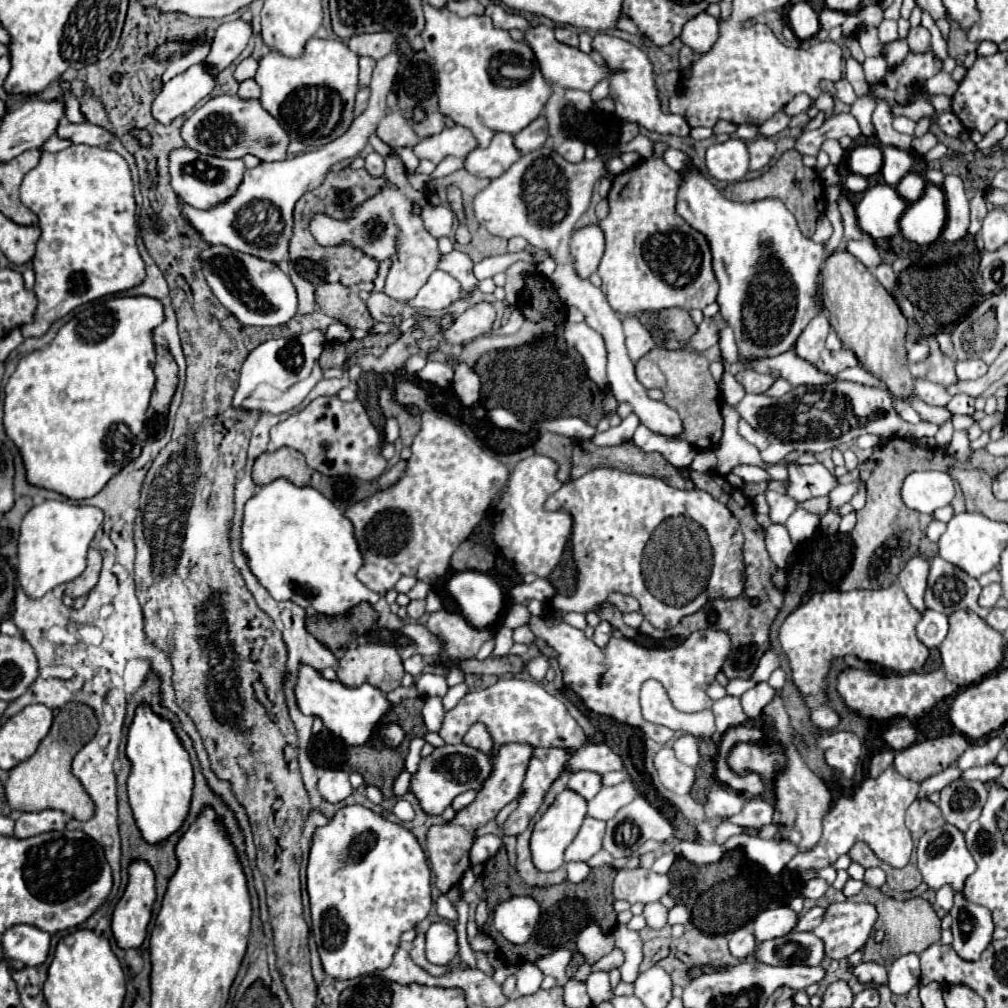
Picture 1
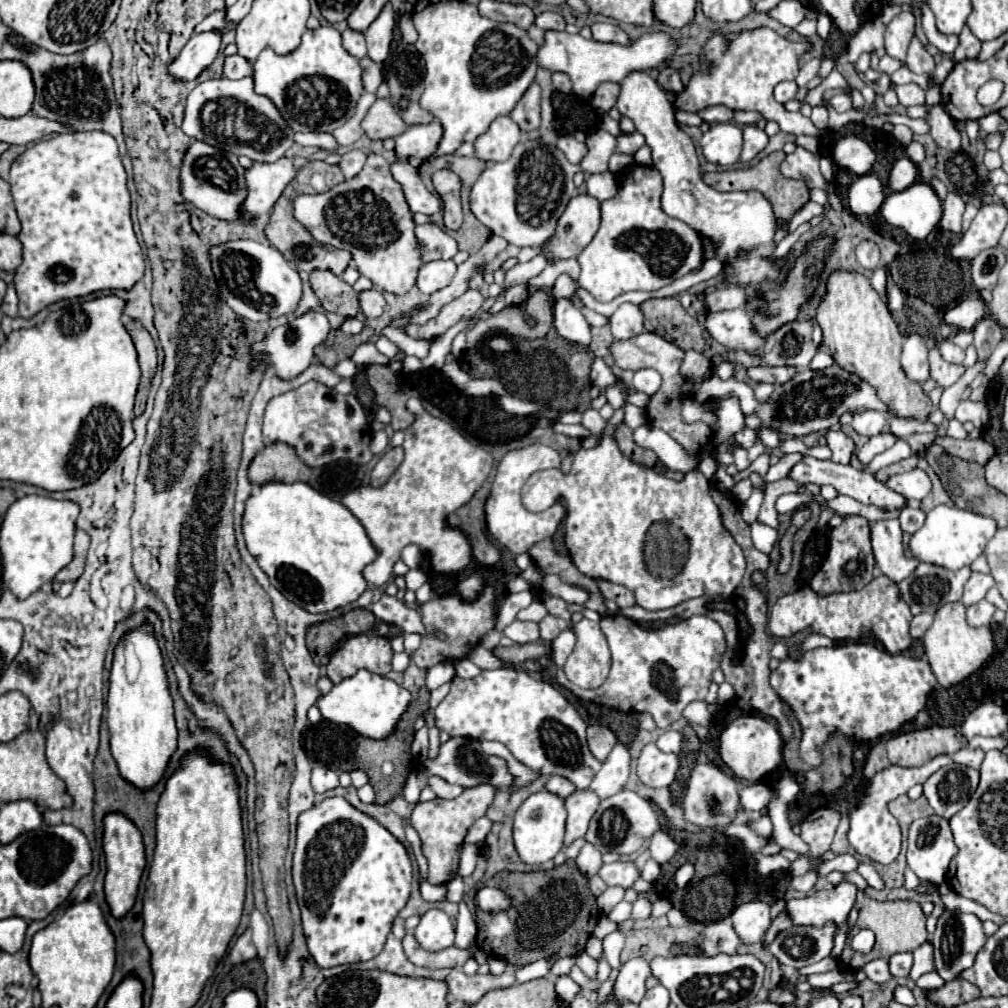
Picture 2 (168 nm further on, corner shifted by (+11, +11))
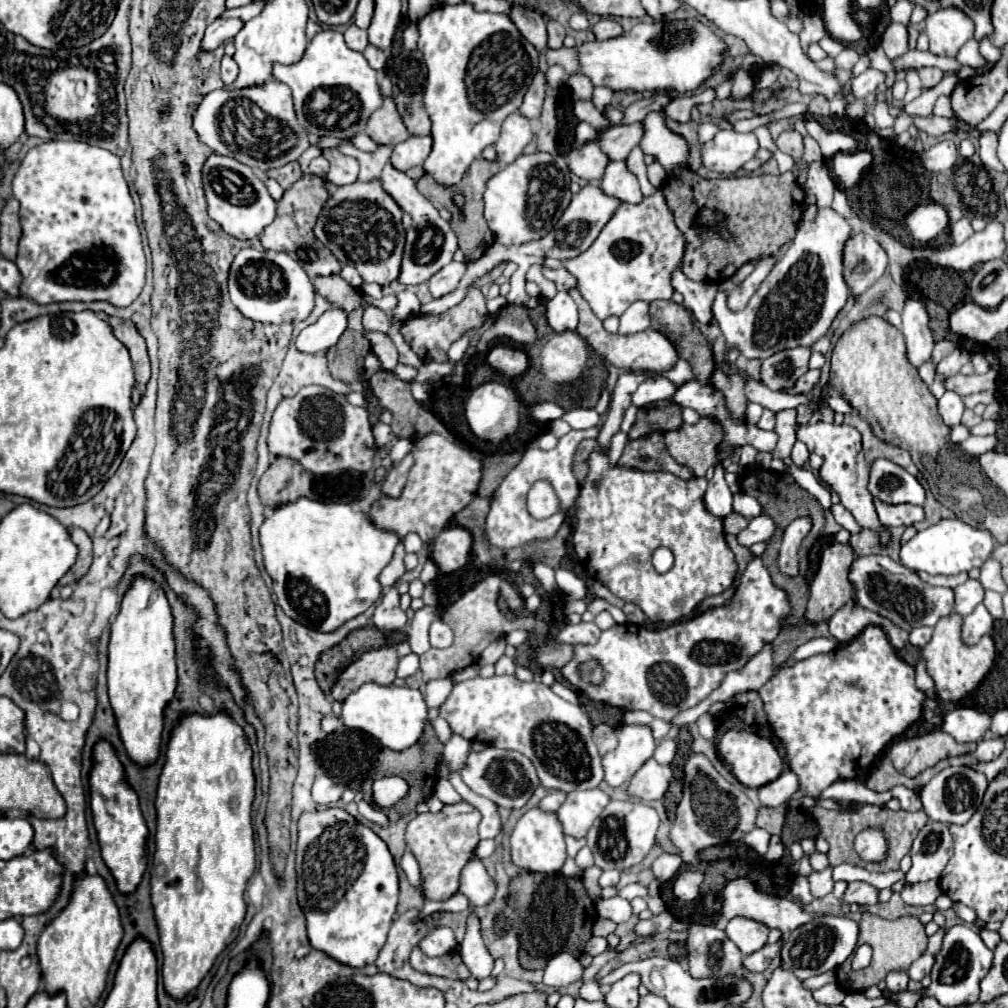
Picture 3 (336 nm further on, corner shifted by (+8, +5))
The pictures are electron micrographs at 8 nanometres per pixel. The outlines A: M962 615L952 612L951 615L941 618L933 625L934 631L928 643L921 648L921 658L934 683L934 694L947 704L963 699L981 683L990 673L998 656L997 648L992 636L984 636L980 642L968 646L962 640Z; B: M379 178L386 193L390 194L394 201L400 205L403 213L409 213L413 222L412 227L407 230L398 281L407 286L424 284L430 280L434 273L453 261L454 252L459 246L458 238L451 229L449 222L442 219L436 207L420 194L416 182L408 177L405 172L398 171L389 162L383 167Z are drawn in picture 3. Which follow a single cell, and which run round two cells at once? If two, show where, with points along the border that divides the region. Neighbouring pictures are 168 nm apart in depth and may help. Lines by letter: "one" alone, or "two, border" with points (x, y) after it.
A: one
B: one

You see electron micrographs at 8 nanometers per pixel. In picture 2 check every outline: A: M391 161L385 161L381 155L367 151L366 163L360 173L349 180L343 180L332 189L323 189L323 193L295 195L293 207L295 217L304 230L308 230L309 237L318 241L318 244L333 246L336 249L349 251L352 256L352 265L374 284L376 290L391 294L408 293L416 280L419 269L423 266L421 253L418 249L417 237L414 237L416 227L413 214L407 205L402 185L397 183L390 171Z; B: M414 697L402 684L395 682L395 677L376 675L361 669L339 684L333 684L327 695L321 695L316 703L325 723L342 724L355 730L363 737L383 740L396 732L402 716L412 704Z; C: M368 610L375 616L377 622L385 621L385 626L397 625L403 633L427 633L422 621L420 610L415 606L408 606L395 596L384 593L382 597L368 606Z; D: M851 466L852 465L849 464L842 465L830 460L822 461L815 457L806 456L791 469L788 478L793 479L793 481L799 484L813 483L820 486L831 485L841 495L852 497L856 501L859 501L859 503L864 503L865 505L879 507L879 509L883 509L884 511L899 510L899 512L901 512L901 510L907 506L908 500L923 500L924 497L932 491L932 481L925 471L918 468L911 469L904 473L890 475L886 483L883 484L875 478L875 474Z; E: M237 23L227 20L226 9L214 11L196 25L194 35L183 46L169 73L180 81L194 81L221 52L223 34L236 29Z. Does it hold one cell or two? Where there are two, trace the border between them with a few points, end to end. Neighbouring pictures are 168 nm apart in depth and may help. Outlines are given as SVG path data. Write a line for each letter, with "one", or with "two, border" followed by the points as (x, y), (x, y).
A: one
B: one
C: one
D: two, border (883, 484), (895, 490), (907, 500)
E: two, border (195, 32), (216, 28), (222, 34)

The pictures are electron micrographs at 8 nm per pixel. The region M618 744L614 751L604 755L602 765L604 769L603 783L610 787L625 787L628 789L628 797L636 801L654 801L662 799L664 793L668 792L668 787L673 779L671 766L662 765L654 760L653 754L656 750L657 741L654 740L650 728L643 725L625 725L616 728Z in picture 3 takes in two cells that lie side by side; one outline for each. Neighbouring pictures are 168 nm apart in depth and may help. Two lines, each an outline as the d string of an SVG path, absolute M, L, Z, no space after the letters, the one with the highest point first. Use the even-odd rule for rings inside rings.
M621 724L616 730L619 741L617 748L602 758L605 773L603 783L608 783L610 787L623 785L624 788L640 767L653 758L657 741L650 728L643 725Z
M648 759L640 770L632 776L631 781L626 785L628 797L636 801L654 801L662 799L664 793L668 792L668 787L673 779L671 766L662 765L654 760Z

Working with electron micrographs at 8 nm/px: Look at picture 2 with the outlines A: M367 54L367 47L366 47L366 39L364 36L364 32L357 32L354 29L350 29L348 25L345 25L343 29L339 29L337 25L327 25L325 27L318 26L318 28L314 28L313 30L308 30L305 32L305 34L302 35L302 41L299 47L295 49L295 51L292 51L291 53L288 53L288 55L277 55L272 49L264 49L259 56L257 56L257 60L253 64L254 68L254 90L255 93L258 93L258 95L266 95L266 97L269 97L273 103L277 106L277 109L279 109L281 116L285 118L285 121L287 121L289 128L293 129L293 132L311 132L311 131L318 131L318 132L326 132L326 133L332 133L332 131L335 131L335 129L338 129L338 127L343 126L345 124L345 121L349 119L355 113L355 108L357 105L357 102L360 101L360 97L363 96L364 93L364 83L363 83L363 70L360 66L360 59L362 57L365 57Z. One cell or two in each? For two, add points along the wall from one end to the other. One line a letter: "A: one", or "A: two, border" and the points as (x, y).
A: two, border (341, 29), (342, 46), (359, 59)

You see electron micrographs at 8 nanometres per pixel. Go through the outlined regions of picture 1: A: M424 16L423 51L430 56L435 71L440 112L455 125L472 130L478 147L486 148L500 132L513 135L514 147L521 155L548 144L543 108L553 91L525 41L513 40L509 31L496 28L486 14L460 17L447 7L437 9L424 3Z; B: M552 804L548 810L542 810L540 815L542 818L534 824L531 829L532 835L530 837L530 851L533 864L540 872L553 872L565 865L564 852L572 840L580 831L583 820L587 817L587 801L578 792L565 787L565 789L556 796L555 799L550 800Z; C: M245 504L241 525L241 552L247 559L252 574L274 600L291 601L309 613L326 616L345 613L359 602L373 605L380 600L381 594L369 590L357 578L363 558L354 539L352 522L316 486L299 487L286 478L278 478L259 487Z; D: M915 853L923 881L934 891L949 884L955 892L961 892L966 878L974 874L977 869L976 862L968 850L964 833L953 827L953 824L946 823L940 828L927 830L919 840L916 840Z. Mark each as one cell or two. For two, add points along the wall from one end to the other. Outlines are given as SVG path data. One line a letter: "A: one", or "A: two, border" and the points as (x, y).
A: two, border (542, 115), (540, 114), (513, 135)
B: one
C: one
D: one

